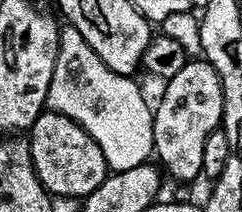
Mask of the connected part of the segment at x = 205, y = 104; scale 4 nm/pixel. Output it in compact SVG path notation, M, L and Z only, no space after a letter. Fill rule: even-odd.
M189 58L183 70L164 81L162 88L165 89L161 101L155 104L153 114L153 151L168 175L170 172L177 180L193 180L202 175L203 146L207 146L207 138L222 127L226 115L221 79L208 60Z

